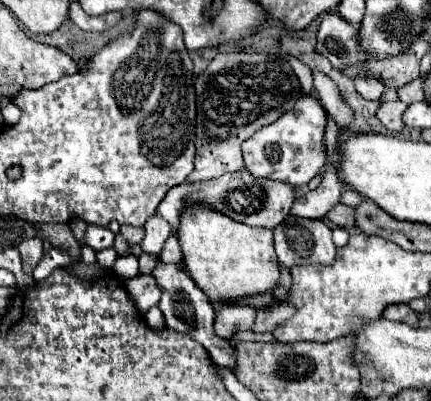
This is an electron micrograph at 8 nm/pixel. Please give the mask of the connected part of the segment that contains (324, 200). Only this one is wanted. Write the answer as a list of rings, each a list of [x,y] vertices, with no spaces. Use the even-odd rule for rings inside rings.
[[[327,164],[321,186],[317,190],[311,190],[311,192],[305,192],[303,196],[299,196],[291,206],[291,216],[311,218],[311,220],[323,218],[339,202],[339,196],[343,190],[345,190],[345,186],[337,178],[335,164],[333,166]]]

